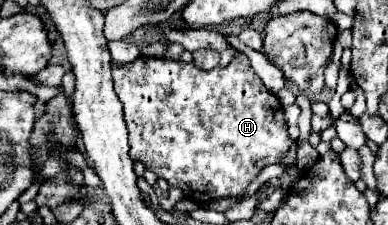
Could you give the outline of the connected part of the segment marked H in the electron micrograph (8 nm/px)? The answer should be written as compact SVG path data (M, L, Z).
M244 54L234 58L226 68L216 66L208 72L182 60L146 56L138 56L128 64L116 64L112 60L112 66L116 94L124 104L124 120L130 132L130 156L142 160L148 170L168 180L170 186L180 188L188 200L204 204L244 194L260 170L268 164L282 162L294 144L288 136L284 110L278 98L254 74Z

